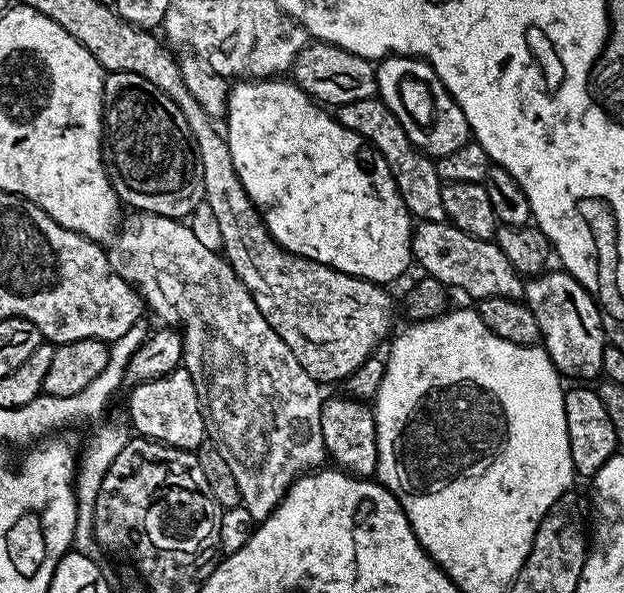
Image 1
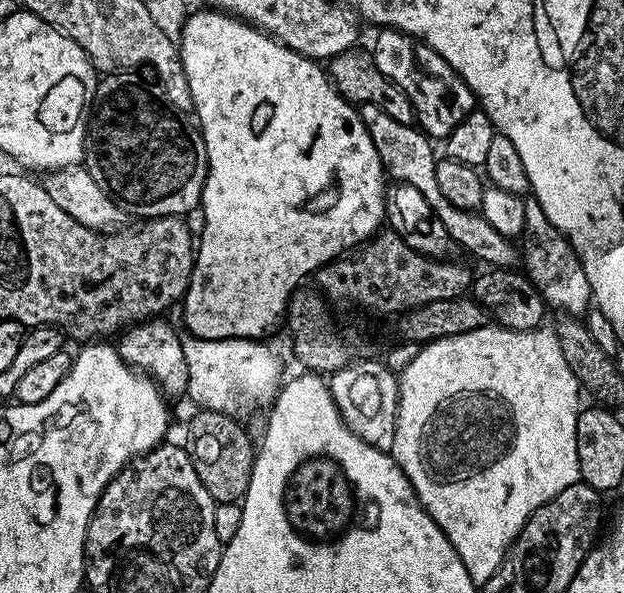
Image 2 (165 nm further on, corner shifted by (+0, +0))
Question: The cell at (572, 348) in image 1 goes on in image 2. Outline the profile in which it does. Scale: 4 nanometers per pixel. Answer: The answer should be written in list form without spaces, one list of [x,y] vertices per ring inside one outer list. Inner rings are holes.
[[[534,198],[525,199],[526,226],[522,237],[522,265],[532,285],[540,291],[540,297],[544,299],[549,309],[557,308],[557,313],[583,317],[584,311],[593,303],[590,282],[586,278],[586,270],[578,258],[578,254],[572,248],[567,236],[560,232],[546,218],[546,210],[542,210],[540,203]]]

